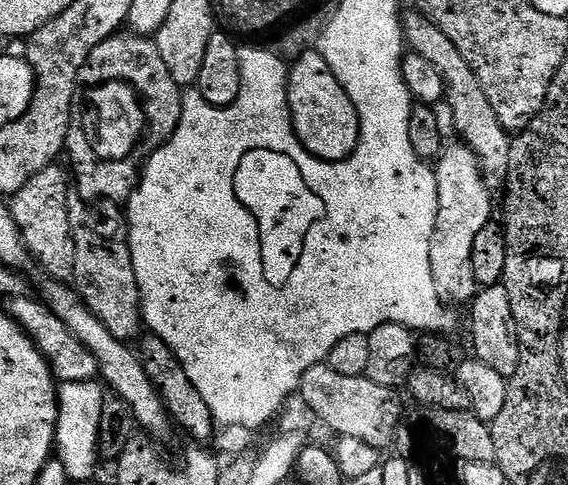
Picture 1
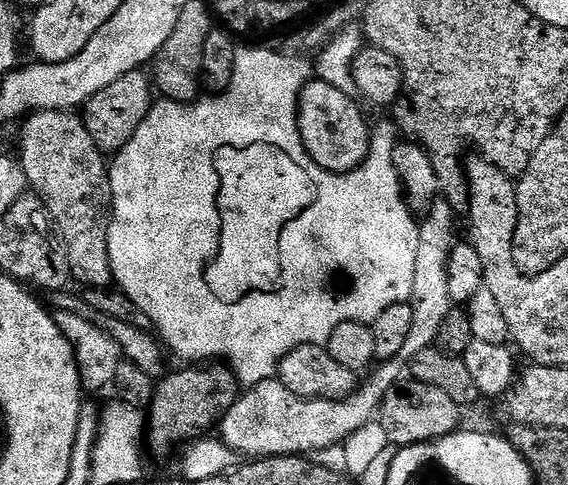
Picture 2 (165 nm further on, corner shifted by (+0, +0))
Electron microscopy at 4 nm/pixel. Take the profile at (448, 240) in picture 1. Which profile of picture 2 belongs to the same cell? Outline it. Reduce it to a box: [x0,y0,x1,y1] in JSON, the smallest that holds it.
[219,198,458,458]

